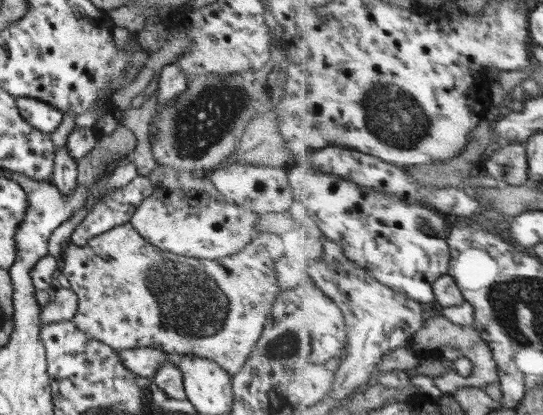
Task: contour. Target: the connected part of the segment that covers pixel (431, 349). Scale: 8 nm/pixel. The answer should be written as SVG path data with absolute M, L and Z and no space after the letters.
M446 315L436 316L429 319L426 325L414 335L410 342L410 346L415 353L420 350L430 353L433 356L440 355L446 345L460 349L464 356L469 357L474 362L475 369L474 374L470 377L459 375L453 371L448 371L448 373L436 377L434 379L436 385L445 394L453 395L460 387L476 386L485 389L488 385L501 381L499 365L494 357L490 343L482 337L482 333L476 329L476 326L468 327L468 325L458 325L458 323L454 323Z

